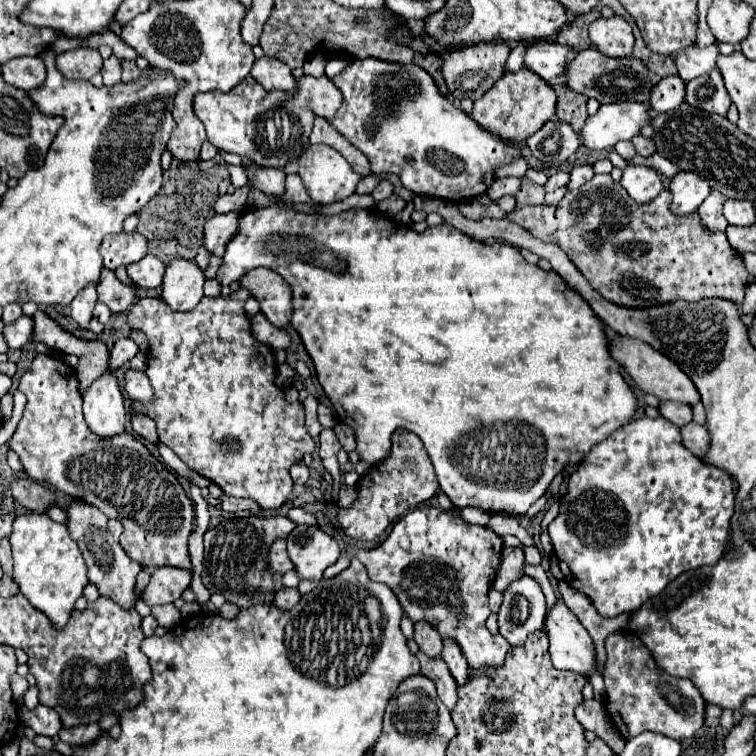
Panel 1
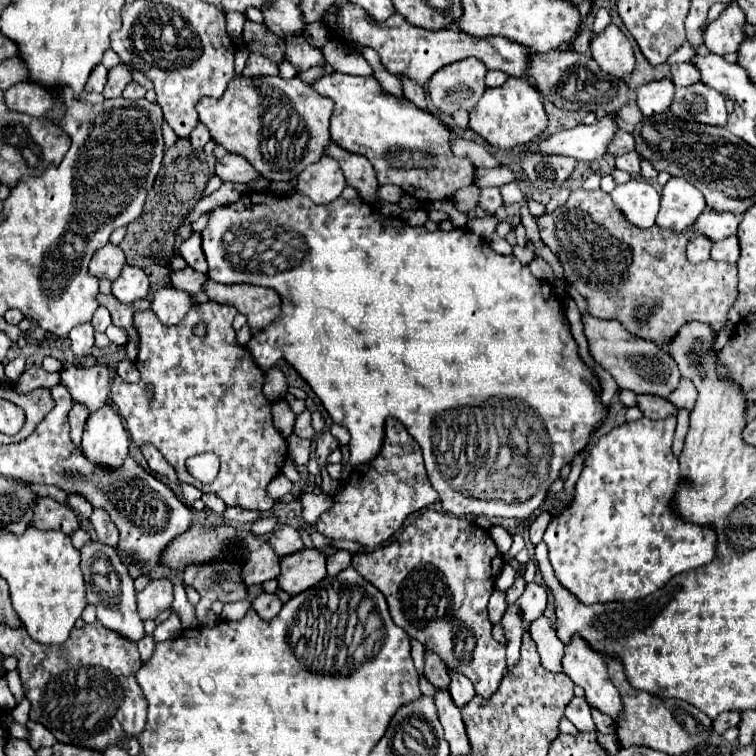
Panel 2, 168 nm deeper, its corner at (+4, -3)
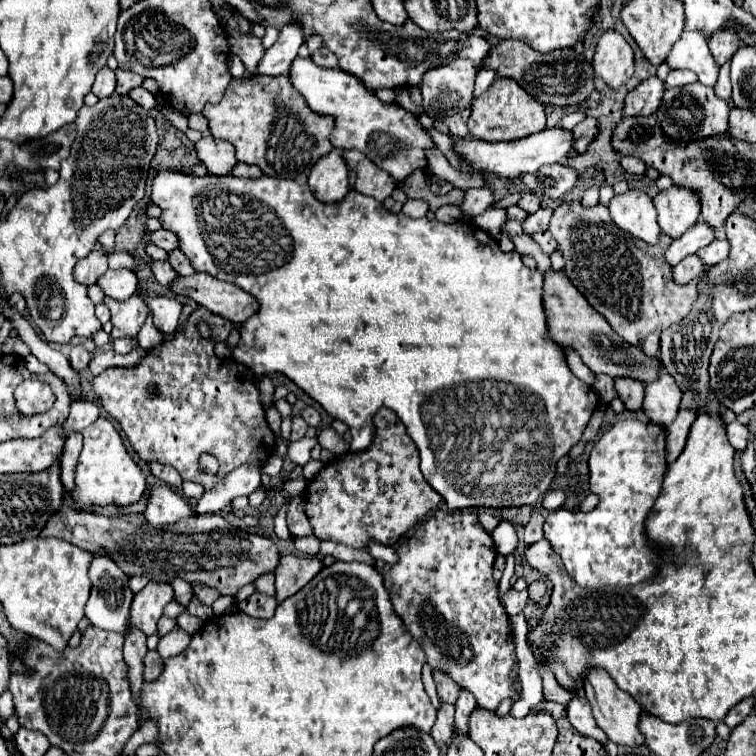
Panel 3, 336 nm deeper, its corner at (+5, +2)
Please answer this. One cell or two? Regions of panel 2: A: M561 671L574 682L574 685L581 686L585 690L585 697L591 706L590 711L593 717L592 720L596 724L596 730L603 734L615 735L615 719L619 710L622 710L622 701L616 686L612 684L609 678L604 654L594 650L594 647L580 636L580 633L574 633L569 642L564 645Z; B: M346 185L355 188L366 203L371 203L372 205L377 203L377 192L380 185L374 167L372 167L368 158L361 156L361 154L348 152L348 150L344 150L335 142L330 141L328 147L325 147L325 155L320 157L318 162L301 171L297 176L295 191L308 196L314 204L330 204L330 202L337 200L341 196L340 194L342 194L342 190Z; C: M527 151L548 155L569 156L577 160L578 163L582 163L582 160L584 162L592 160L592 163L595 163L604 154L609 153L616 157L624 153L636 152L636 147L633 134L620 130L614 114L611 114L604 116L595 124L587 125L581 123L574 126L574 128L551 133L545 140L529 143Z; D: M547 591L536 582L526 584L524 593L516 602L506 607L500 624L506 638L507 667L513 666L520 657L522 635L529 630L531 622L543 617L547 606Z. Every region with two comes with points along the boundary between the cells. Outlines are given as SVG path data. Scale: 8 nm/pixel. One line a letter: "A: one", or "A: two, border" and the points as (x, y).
A: two, border (591, 707), (596, 707), (614, 720)
B: two, border (325, 155), (329, 155), (335, 160), (347, 184)
C: two, border (619, 129), (607, 147), (608, 152)
D: one

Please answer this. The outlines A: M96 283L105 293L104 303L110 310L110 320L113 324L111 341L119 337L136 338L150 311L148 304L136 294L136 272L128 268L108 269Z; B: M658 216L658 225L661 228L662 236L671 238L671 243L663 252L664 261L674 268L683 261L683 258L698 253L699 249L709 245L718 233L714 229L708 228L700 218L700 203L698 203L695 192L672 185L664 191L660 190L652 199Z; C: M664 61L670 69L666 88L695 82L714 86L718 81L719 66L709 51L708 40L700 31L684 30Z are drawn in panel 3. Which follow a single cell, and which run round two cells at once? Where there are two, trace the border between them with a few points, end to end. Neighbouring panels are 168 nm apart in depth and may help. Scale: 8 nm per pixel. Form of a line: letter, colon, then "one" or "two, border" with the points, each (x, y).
A: two, border (135, 294), (132, 294), (125, 300), (105, 297)
B: two, border (700, 219), (682, 235), (672, 240)
C: two, border (670, 70), (676, 68), (691, 70), (698, 81)

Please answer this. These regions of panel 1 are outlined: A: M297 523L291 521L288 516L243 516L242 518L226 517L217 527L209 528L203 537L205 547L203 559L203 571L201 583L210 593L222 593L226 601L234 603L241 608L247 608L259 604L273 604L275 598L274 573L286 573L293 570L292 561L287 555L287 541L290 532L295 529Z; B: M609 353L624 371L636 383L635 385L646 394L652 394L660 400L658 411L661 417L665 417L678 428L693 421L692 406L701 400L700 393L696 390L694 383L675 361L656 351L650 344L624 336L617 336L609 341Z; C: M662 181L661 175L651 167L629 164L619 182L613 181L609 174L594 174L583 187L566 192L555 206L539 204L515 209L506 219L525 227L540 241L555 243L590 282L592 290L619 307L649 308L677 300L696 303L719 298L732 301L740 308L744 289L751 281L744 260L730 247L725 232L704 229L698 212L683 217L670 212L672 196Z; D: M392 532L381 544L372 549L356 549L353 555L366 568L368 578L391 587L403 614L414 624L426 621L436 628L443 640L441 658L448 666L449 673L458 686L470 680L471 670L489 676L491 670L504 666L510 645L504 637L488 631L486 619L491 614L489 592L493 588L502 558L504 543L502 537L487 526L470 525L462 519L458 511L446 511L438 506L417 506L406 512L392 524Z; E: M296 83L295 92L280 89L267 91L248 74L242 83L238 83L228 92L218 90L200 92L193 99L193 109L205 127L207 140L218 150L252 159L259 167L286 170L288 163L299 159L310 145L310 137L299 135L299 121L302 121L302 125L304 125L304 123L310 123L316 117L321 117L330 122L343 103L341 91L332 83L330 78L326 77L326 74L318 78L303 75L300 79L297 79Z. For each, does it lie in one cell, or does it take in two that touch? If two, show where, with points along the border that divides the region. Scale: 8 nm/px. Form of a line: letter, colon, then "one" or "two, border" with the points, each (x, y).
A: two, border (284, 540), (280, 537), (277, 538), (267, 551), (266, 563), (268, 570), (272, 574)
B: two, border (660, 400), (668, 399), (685, 402), (690, 406)
C: two, border (619, 181), (625, 192), (639, 204), (649, 202), (664, 188)
D: two, border (443, 640), (450, 638), (459, 647), (467, 665), (471, 669)
E: one

